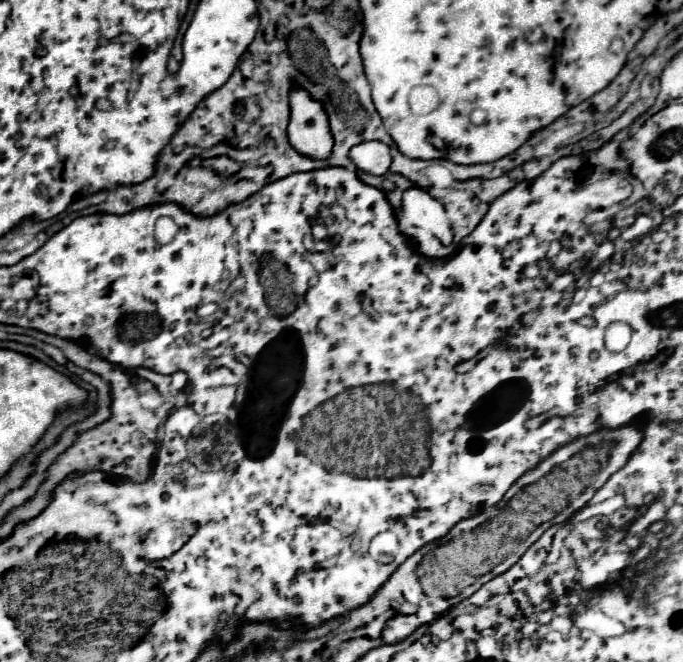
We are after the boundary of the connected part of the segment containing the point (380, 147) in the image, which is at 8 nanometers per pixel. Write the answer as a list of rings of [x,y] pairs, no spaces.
[[[365,141],[349,151],[349,159],[365,173],[385,175],[391,165],[389,145],[383,141]]]

